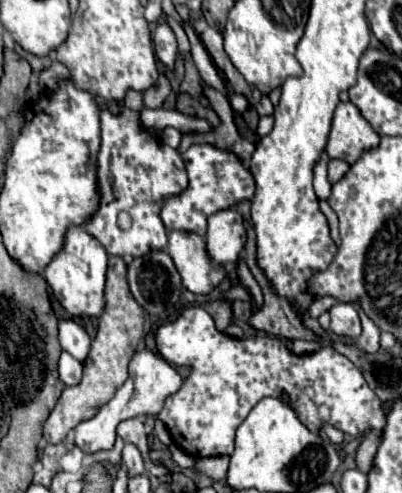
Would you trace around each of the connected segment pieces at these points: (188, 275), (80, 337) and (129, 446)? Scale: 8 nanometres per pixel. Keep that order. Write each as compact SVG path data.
M171 231L167 253L171 255L177 271L181 273L183 287L191 293L205 295L215 285L219 285L225 277L225 271L221 265L211 263L205 243L199 235L189 231Z
M61 319L59 321L59 343L63 347L63 351L71 353L73 357L77 357L79 361L85 361L87 353L89 353L89 343L91 337L87 335L87 331L75 323L73 319Z
M125 443L125 449L123 449L123 461L121 461L121 465L127 469L129 477L145 473L143 457L141 457L139 449L137 449L133 443Z

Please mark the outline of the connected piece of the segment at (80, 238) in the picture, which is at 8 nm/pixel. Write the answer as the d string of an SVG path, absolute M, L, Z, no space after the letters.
M69 225L65 233L65 241L61 251L47 263L43 277L51 285L53 295L57 301L71 313L71 315L89 315L99 317L103 311L103 287L105 287L105 271L107 271L107 251L105 247L91 237L83 227Z

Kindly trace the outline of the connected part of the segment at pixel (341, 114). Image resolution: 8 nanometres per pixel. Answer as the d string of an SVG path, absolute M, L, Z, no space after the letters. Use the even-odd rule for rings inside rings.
M341 101L333 115L331 133L325 147L327 155L353 163L365 149L377 145L377 141L379 135L373 131L361 111L351 101Z

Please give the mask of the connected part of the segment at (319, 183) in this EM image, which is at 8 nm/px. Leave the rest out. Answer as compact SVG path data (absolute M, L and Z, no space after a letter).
M323 153L317 167L314 167L313 188L319 199L329 199L331 197L331 183L327 179L327 155Z

